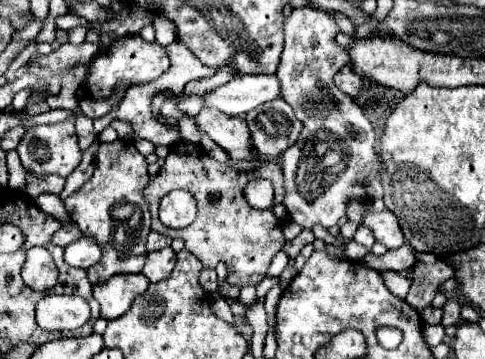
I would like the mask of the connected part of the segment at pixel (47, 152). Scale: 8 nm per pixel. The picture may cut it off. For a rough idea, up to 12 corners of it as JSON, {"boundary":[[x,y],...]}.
{"boundary":[[75,125],[31,127],[17,153],[35,175],[67,177],[81,163]]}

